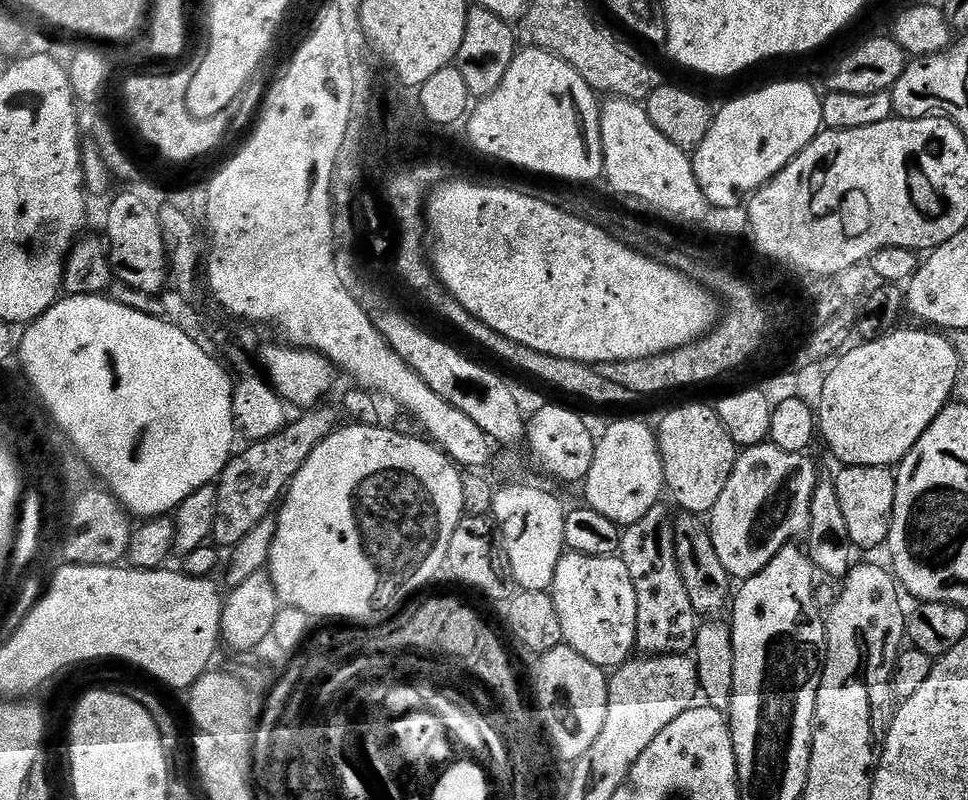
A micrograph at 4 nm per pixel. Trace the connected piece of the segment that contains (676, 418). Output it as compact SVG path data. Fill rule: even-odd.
M684 404L668 412L658 424L660 457L664 471L664 487L672 495L671 503L688 514L708 514L722 498L726 482L736 465L738 445L730 438L726 426L718 418L715 407L709 404Z

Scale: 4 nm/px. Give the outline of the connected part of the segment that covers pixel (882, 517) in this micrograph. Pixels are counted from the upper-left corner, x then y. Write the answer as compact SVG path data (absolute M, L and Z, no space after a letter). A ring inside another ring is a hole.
M849 464L839 469L841 472L834 476L838 490L838 502L842 505L842 518L846 518L846 527L850 530L850 538L857 549L876 548L885 543L888 531L892 525L892 511L896 497L896 474L892 468L882 466L854 466Z

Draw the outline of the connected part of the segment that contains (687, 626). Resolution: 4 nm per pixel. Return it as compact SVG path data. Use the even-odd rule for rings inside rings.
M655 504L638 522L627 525L620 538L620 560L630 570L630 582L634 582L634 594L638 598L638 626L636 627L636 652L646 656L683 656L696 646L696 635L702 623L690 604L682 573L679 570L678 554L675 552L674 516L668 513L669 505Z

